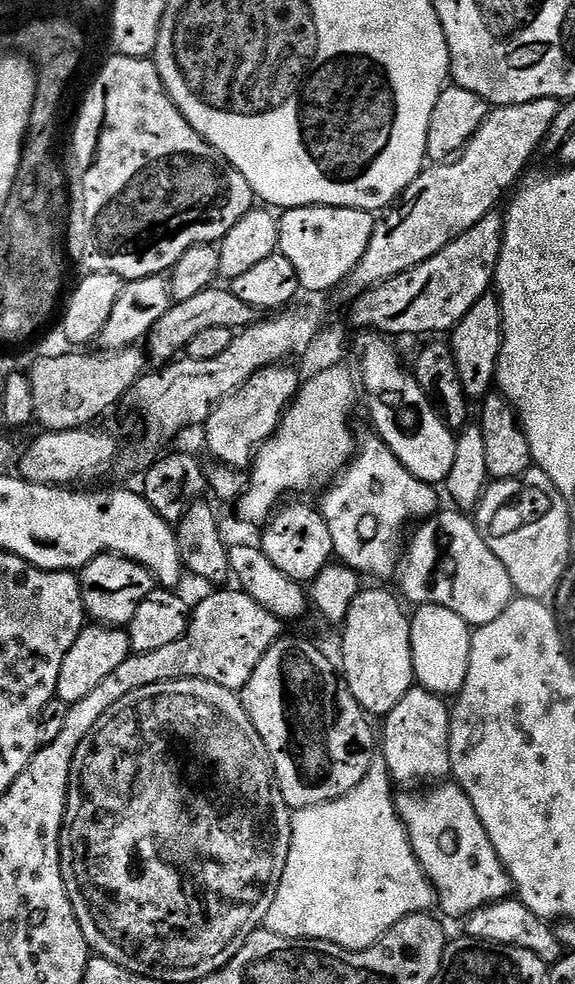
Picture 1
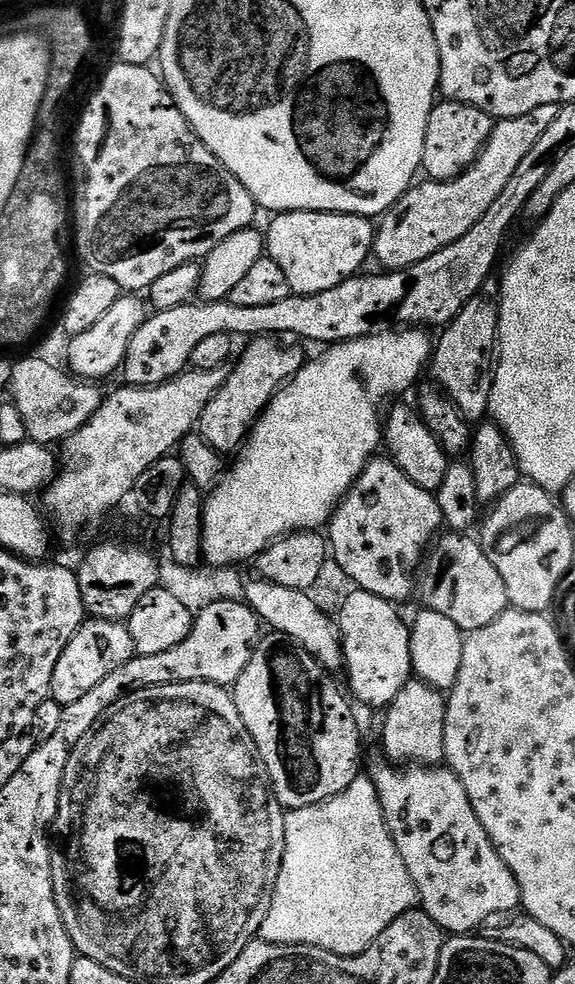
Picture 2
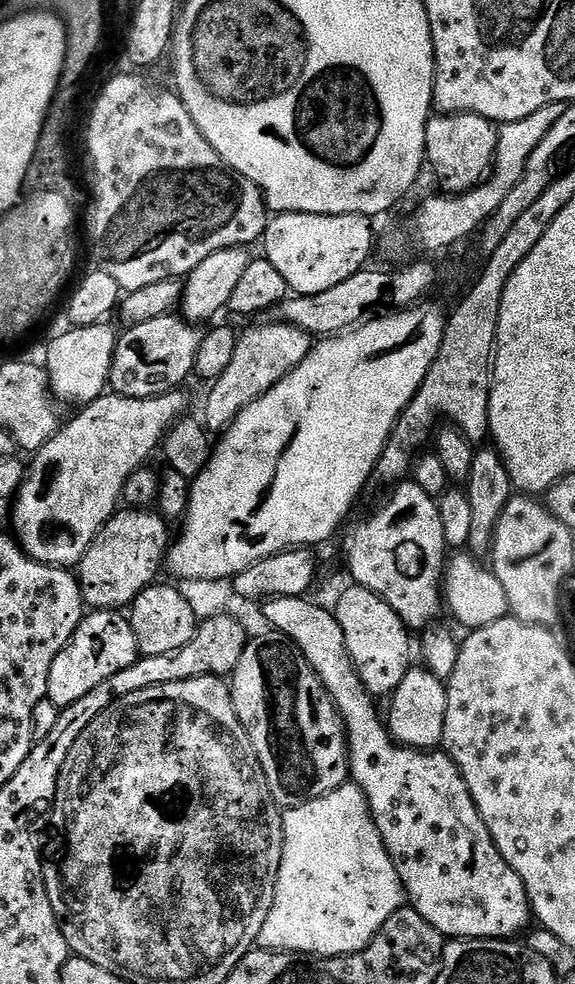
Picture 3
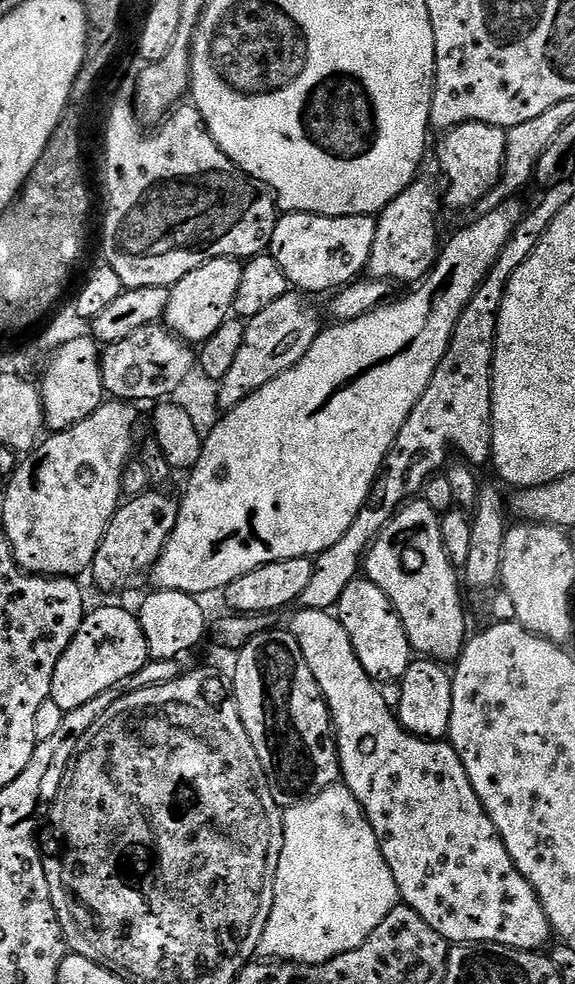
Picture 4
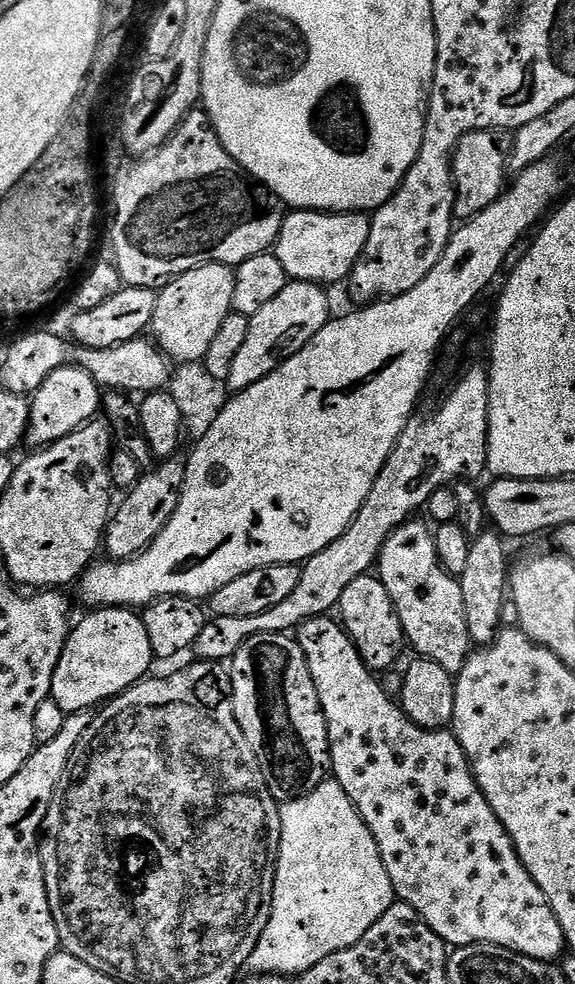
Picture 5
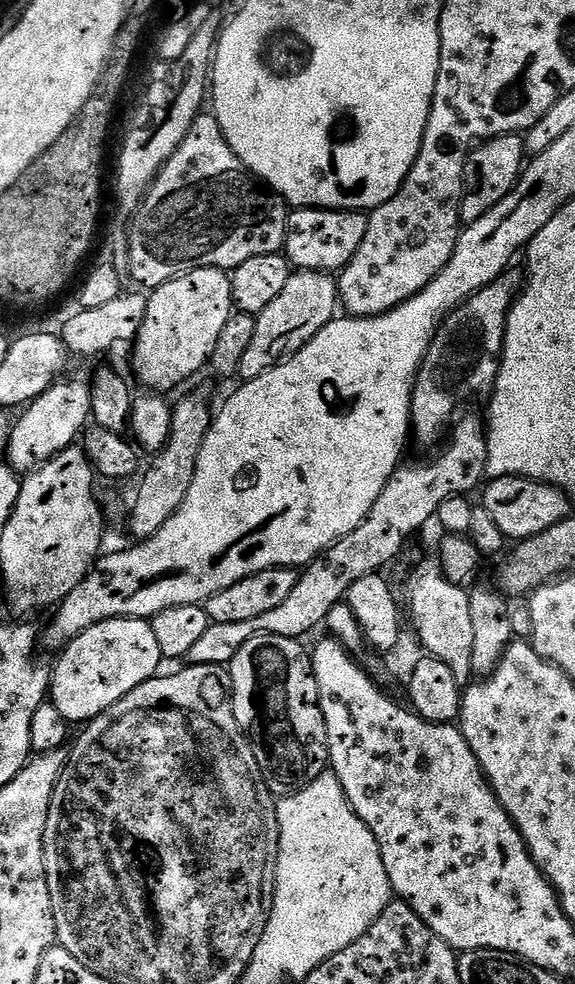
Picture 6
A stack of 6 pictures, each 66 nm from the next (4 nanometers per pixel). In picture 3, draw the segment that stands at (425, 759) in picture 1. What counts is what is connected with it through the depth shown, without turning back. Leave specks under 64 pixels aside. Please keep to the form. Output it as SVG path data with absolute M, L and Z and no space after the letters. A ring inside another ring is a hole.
M413 666L408 669L406 678L398 682L396 691L390 697L388 712L386 708L386 727L397 744L405 748L436 750L444 743L446 726L446 702L448 689L445 681L424 666Z

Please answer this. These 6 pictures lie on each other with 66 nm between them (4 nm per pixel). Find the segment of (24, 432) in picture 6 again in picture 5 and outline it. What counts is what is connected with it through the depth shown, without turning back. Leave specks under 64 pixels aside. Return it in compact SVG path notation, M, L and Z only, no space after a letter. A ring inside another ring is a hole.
M65 366L54 370L54 374L50 374L50 378L46 378L46 382L42 382L40 389L30 397L27 443L36 444L32 446L47 446L58 442L83 428L101 408L102 389L85 368Z

